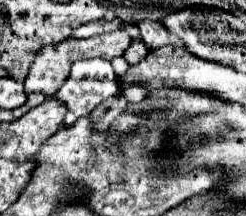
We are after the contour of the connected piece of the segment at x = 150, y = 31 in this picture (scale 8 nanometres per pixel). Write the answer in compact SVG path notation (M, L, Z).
M143 20L137 24L139 30L141 30L141 36L143 36L143 42L147 48L161 48L161 46L167 46L167 44L177 44L177 38L171 36L165 26L161 22L153 22L153 20Z

